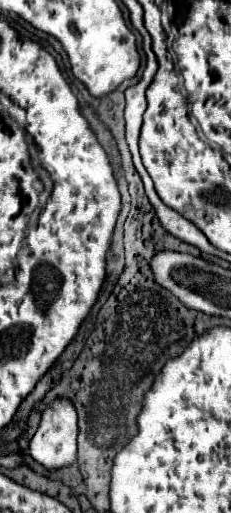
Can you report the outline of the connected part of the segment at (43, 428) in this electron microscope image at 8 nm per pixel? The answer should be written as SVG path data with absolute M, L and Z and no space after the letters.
M58 398L42 412L42 422L30 440L28 454L50 472L66 468L76 462L76 434L76 410L70 400Z

